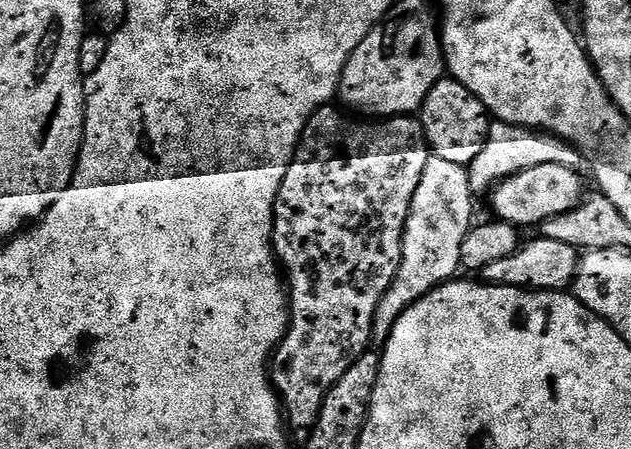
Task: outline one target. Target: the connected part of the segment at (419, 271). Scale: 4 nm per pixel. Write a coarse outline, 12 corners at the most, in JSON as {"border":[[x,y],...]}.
{"border":[[428,154],[371,347],[460,274],[473,226],[468,168]]}

